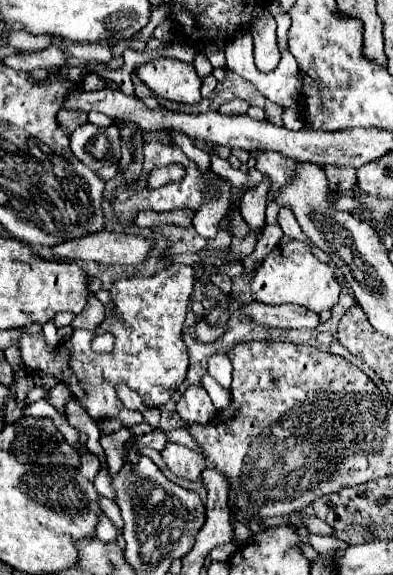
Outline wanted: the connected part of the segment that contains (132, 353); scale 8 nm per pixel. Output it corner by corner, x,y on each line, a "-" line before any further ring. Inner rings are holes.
172,264
150,278
118,280
110,290
112,302
116,304
116,314
108,310
104,324
94,332
74,330
72,338
62,342
54,352
46,346
44,336
22,334
20,352
24,364
32,372
48,372
58,376
60,382
68,382
74,398
80,400
92,420
120,418
124,426
140,424
142,414
128,410
120,402
114,386
118,382
126,382
142,398
150,396
150,406
162,406
174,396
188,372
188,352
186,344
182,342
182,324
186,318
192,284
194,268
184,264
-
104,332
110,332
116,338
114,350
106,354
92,352
92,338

